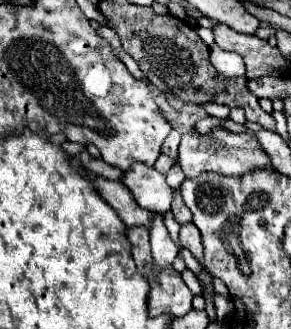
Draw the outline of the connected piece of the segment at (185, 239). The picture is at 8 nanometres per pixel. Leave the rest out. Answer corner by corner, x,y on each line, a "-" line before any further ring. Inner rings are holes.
194,224
180,226
180,246
188,248
194,254
194,258
200,262
202,270
206,274
210,274
208,268
204,268
204,244
202,244
202,236
200,236
200,230

